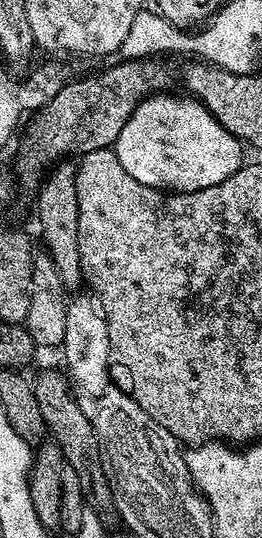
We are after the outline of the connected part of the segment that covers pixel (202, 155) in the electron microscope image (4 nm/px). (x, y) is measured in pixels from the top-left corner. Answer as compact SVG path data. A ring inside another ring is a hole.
M151 94L132 110L132 118L124 122L124 130L114 143L114 153L144 186L167 192L195 192L216 182L224 182L244 163L244 145L237 140L200 101L189 94Z

